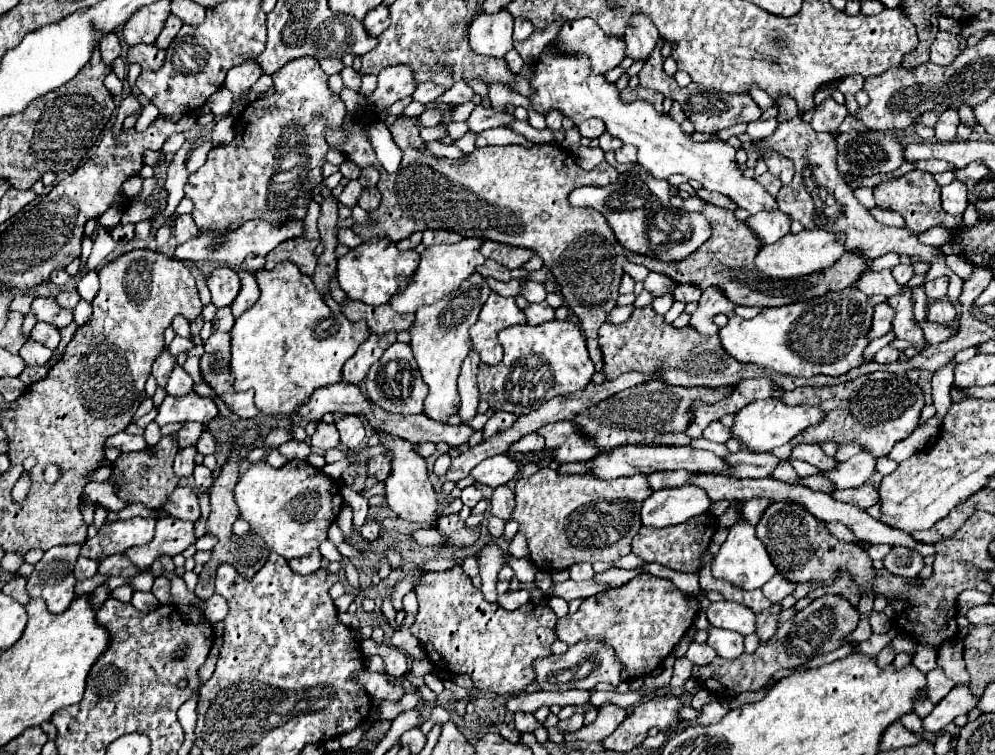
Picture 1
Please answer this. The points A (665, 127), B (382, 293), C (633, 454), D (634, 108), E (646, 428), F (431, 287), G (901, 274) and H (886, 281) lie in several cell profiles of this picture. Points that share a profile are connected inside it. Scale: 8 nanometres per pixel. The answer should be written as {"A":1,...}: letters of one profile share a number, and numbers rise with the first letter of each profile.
{"A":1,"B":2,"C":3,"D":1,"E":4,"F":5,"G":6,"H":7}

